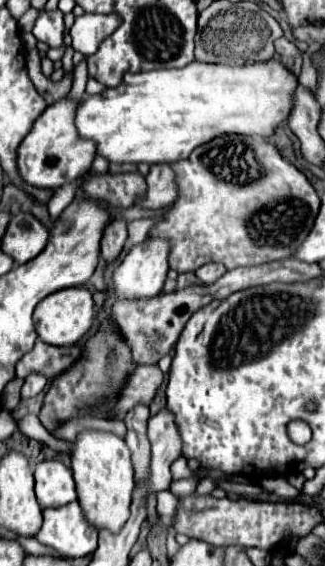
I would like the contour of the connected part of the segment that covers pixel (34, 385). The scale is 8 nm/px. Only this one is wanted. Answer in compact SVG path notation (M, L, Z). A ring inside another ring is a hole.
M31 373L29 377L25 377L25 383L23 383L23 389L21 389L21 397L23 399L29 399L29 397L35 397L37 393L41 393L47 385L47 377L41 375L41 373Z

